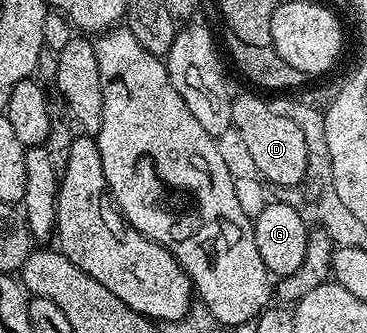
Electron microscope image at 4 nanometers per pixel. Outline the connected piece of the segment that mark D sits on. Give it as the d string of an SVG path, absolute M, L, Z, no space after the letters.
M254 91L242 93L232 100L231 126L240 131L248 152L258 168L258 176L263 182L271 186L301 185L308 177L308 143L304 131L292 123L292 119L285 117L277 108L274 109L266 101L261 101L259 94Z

